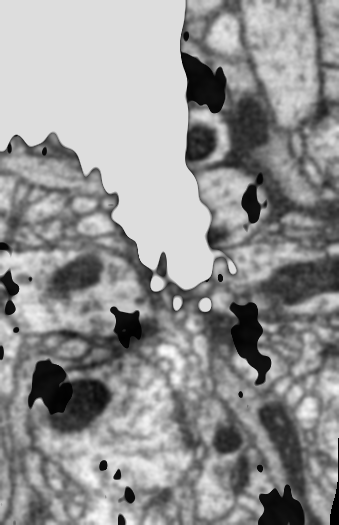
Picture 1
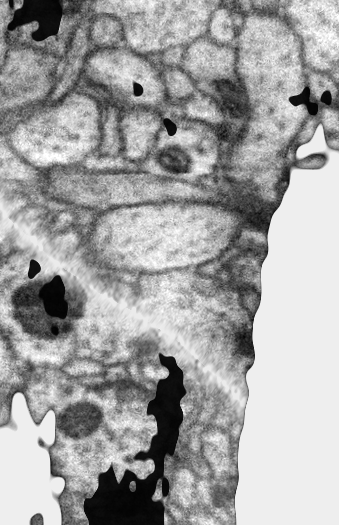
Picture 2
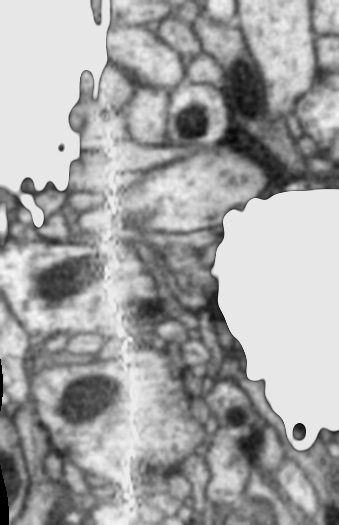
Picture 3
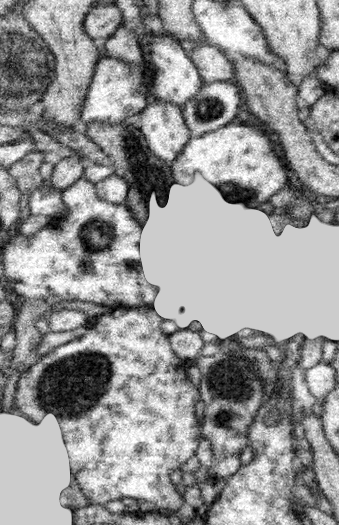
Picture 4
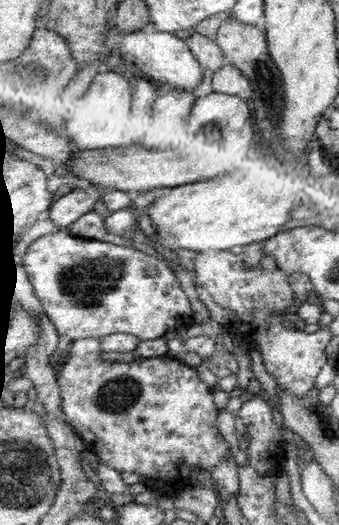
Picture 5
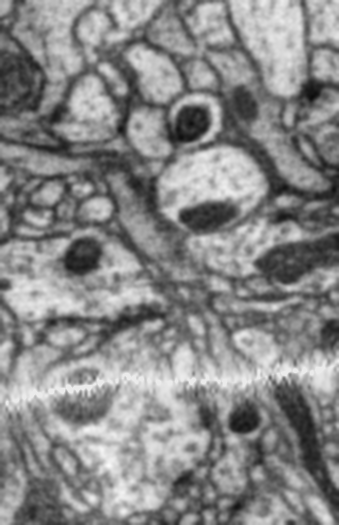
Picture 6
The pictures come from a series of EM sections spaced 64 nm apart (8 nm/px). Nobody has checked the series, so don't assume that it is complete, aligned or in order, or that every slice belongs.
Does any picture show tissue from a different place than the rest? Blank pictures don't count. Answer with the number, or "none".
none

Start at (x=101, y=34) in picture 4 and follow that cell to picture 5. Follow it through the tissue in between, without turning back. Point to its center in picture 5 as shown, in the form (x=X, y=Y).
(x=133, y=14)

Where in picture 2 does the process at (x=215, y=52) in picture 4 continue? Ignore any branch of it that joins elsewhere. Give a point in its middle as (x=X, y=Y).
(x=201, y=106)

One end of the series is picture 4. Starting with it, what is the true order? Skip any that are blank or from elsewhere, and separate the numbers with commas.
4, 6, 1, 3, 5, 2

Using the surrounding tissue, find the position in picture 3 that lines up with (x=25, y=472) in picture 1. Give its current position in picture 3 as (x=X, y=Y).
(x=37, y=469)

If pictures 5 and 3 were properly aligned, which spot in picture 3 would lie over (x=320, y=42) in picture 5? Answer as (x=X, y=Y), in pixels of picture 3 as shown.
(x=294, y=30)

